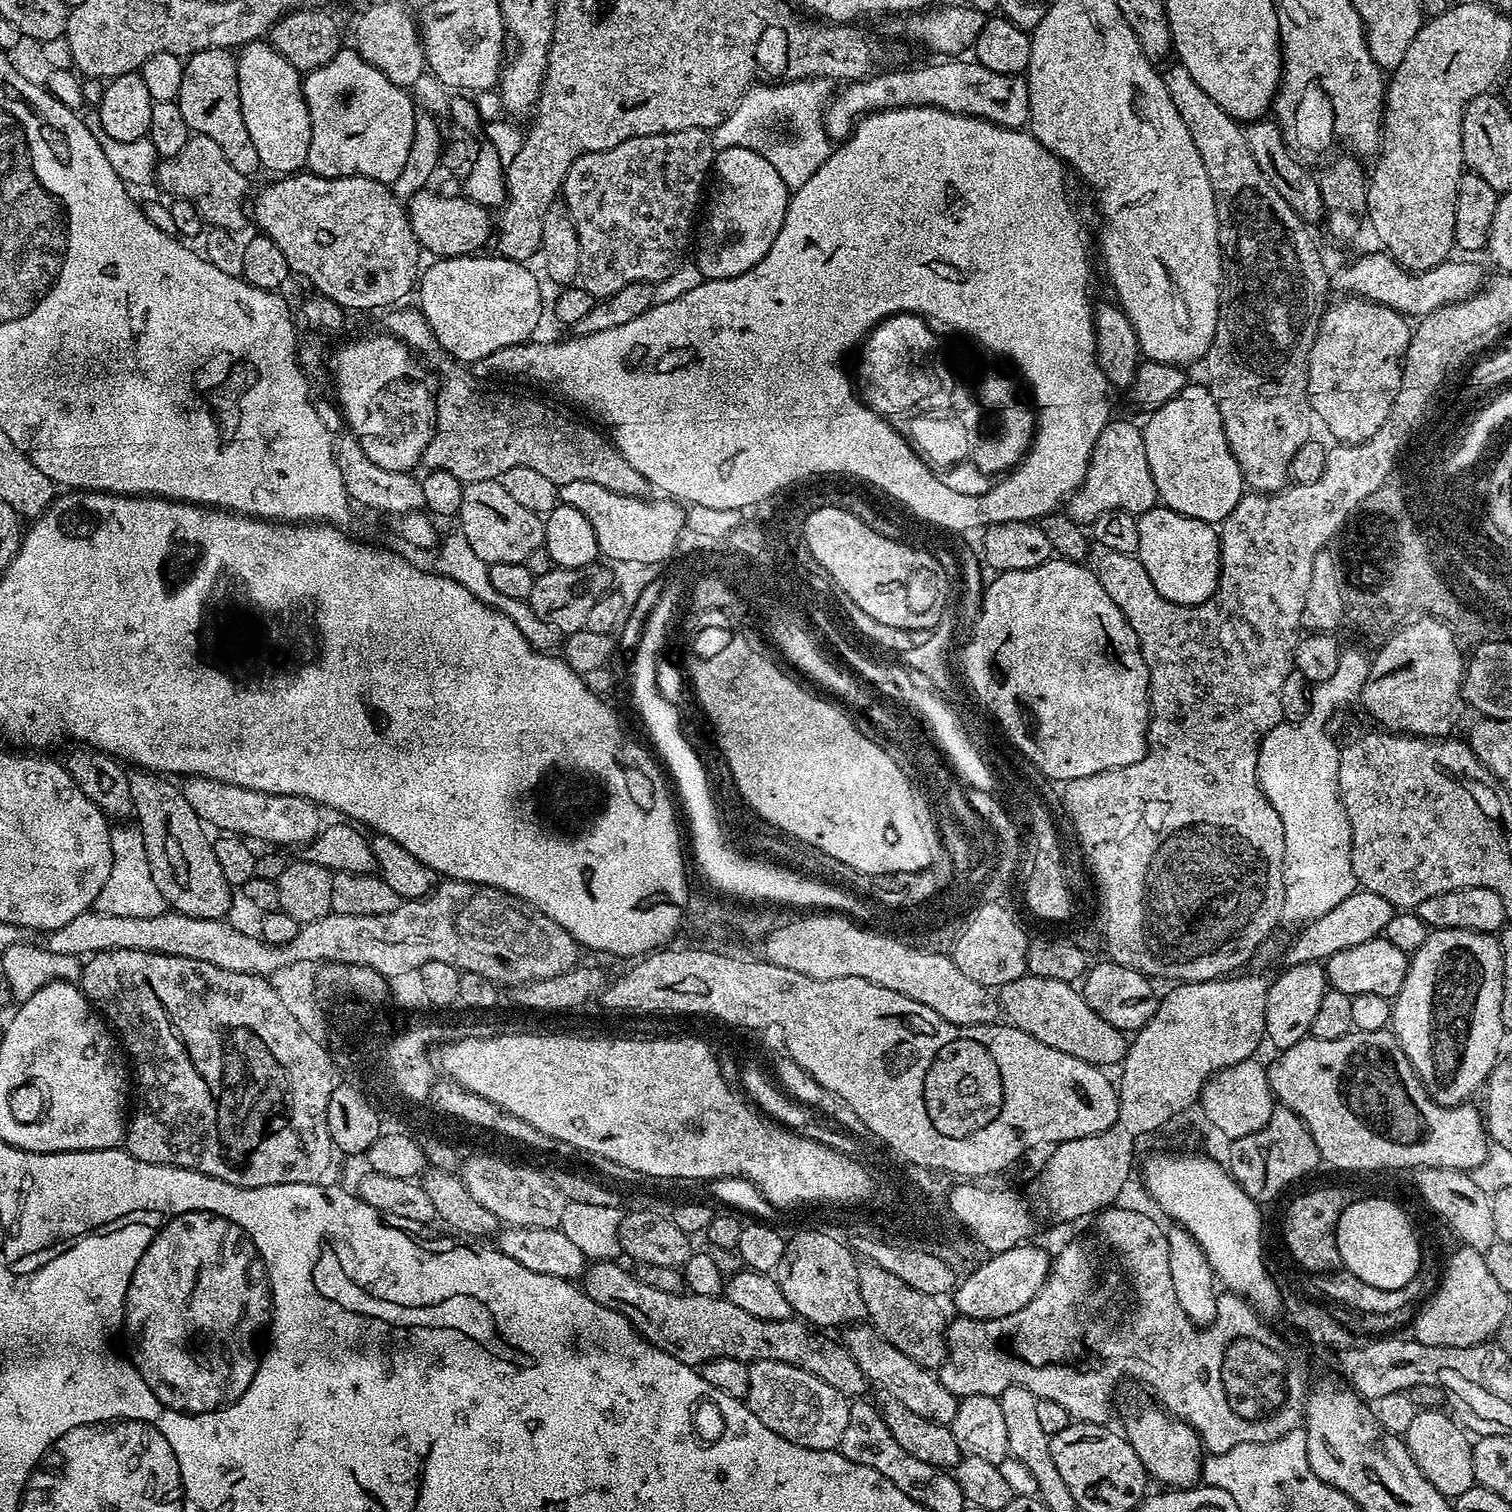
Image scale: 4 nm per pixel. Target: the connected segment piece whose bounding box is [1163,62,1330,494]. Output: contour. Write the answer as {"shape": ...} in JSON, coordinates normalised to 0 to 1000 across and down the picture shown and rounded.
{"shape":[[[780,41],[776,42],[776,45],[773,48],[771,47],[769,51],[771,54],[771,60],[774,60],[774,67],[776,67],[782,81],[784,81],[784,86],[787,86],[787,91],[790,91],[790,97],[792,97],[792,102],[795,102],[795,110],[798,110],[798,115],[800,118],[800,123],[803,126],[803,134],[807,150],[807,165],[810,173],[810,182],[807,194],[806,216],[798,236],[799,249],[802,252],[798,252],[798,255],[801,258],[803,266],[806,266],[806,271],[808,274],[808,282],[811,284],[811,291],[815,298],[815,302],[817,304],[821,311],[823,321],[831,327],[846,325],[853,319],[856,300],[858,300],[858,298],[861,298],[861,295],[869,288],[869,286],[868,286],[869,273],[868,267],[865,265],[865,237],[873,218],[873,212],[876,209],[876,203],[880,198],[880,180],[879,178],[876,178],[876,172],[873,170],[873,167],[870,165],[867,155],[865,154],[864,150],[866,149],[863,144],[854,138],[847,128],[845,128],[845,126],[843,126],[843,123],[840,123],[840,118],[837,118],[837,115],[835,115],[835,112],[832,112],[832,107],[829,107],[829,102],[827,102],[827,97],[824,97],[821,80],[811,75],[811,73],[808,73],[808,70],[806,70],[806,67],[803,67],[803,65],[800,65],[800,62],[798,62],[798,60],[795,60],[795,57],[792,57],[792,54],[790,54],[790,52],[787,52],[787,46],[782,45]]]}

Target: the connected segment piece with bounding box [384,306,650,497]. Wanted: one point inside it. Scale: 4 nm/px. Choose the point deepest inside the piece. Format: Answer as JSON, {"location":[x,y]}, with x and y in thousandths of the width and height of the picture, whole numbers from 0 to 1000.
{"location":[317,288]}

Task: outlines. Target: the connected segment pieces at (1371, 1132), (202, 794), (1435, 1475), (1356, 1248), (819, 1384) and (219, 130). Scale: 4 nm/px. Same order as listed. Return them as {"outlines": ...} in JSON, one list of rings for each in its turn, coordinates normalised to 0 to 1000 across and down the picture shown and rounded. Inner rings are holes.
{"outlines":[[[[918,680],[909,681],[908,683],[893,682],[888,687],[869,687],[864,685],[862,687],[856,689],[856,692],[849,694],[847,698],[842,704],[838,704],[839,715],[841,719],[841,724],[849,732],[856,734],[862,744],[866,747],[870,759],[874,762],[878,762],[884,771],[894,772],[912,772],[913,771],[930,771],[930,770],[954,770],[956,772],[961,772],[965,775],[973,776],[974,773],[981,769],[985,761],[985,752],[983,748],[981,739],[976,729],[969,729],[964,733],[955,733],[947,728],[946,724],[942,720],[942,716],[937,712],[934,703],[930,700],[925,687]]],[[[136,513],[124,514],[124,515],[121,517],[120,521],[122,522],[122,527],[123,528],[123,530],[126,530],[126,535],[128,536],[128,538],[130,538],[132,543],[134,543],[134,544],[138,546],[141,545],[142,547],[146,548],[143,549],[145,549],[146,551],[163,554],[167,557],[173,556],[173,558],[177,558],[175,560],[185,560],[183,558],[196,558],[196,560],[200,560],[205,558],[208,554],[208,553],[212,552],[212,548],[213,547],[213,542],[212,542],[212,535],[206,529],[203,529],[199,526],[192,526],[192,525],[179,525],[178,524],[171,524],[171,522],[163,522],[160,520],[155,520],[154,519],[150,519],[149,517],[144,517],[144,516],[136,515]]],[[[937,933],[927,952],[931,955],[935,967],[938,967],[938,972],[943,975],[946,983],[948,983],[948,985],[956,990],[962,991],[970,988],[970,985],[976,981],[974,966],[974,953],[972,948],[957,933],[956,934]]],[[[905,794],[905,796],[892,799],[889,805],[885,806],[884,818],[887,837],[898,843],[901,848],[906,848],[906,851],[925,853],[929,847],[933,845],[934,839],[937,839],[937,820],[934,820],[934,815],[931,815],[931,807],[929,807],[921,796]]],[[[498,899],[495,902],[493,928],[504,943],[509,943],[512,948],[536,959],[555,958],[562,938],[562,924],[528,903],[514,899]]],[[[140,32],[129,34],[122,40],[120,60],[118,67],[120,78],[123,78],[125,88],[142,91],[143,96],[149,102],[149,107],[163,118],[166,114],[173,113],[171,99],[165,92],[165,86],[160,81],[160,67],[157,62],[156,37],[149,32]]]]}

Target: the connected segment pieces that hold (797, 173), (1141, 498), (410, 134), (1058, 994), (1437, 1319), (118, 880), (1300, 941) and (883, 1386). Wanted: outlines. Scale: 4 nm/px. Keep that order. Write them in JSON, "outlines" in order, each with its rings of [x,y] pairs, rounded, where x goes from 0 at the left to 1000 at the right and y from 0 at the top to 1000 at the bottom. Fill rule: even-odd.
{"outlines":[[[[535,52],[534,53],[522,53],[521,54],[501,54],[495,58],[495,61],[488,67],[488,70],[474,85],[470,85],[472,99],[477,98],[499,98],[505,99],[508,93],[508,87],[505,84],[507,82],[532,82],[527,86],[526,90],[522,93],[516,93],[509,98],[505,99],[505,104],[515,112],[517,120],[520,120],[522,126],[533,123],[533,120],[540,114],[541,110],[549,104],[552,99],[551,93],[545,87],[545,75],[546,69],[551,63],[552,58],[548,54],[544,52]],[[534,82],[540,82],[536,85]]],[[[733,277],[722,298],[718,316],[705,331],[706,341],[715,348],[720,348],[732,339],[753,340],[765,335],[765,333],[763,313],[761,313],[755,281],[748,280],[746,278]]],[[[233,30],[226,31],[225,34],[221,36],[221,38],[218,41],[216,41],[216,44],[203,48],[203,50],[200,51],[200,55],[201,57],[201,64],[204,68],[205,81],[206,81],[206,91],[205,91],[205,102],[204,103],[203,110],[208,114],[210,116],[218,116],[219,119],[224,116],[241,116],[245,119],[249,119],[250,120],[259,123],[265,115],[266,111],[268,110],[269,104],[271,104],[272,95],[274,93],[276,69],[274,65],[273,62],[271,60],[271,59],[264,58],[263,56],[258,54],[258,52],[255,52],[255,49],[253,49],[253,46],[245,44],[245,41],[242,41],[242,38],[237,36],[235,31]]],[[[679,644],[663,651],[660,654],[660,661],[666,677],[679,681],[679,684],[687,687],[687,689],[692,689],[692,692],[697,692],[697,694],[702,694],[702,697],[710,697],[710,700],[716,700],[716,702],[738,705],[746,696],[747,686],[726,671],[711,650]]],[[[966,828],[960,834],[957,849],[952,857],[945,856],[938,863],[939,868],[934,876],[933,883],[943,890],[975,890],[986,887],[991,882],[993,872],[999,864],[999,857],[991,851],[988,843],[983,837],[981,831],[975,828]]],[[[89,546],[75,547],[73,560],[74,560],[73,581],[70,581],[70,586],[67,586],[67,591],[65,591],[62,599],[63,603],[81,607],[102,607],[110,603],[107,591],[104,591],[104,586],[102,586],[102,581],[99,578],[97,560],[94,557],[93,548]]],[[[897,589],[894,590],[882,602],[877,602],[874,607],[869,607],[862,612],[862,615],[858,619],[857,622],[852,627],[849,637],[853,638],[869,638],[878,636],[885,628],[893,628],[893,626],[901,626],[901,623],[915,620],[917,615],[917,610],[919,610],[922,601],[917,594],[914,594],[908,590]]],[[[576,875],[562,876],[558,879],[558,881],[557,888],[562,893],[565,901],[567,901],[567,906],[570,906],[575,916],[594,925],[594,927],[598,928],[599,933],[604,933],[607,938],[629,942],[634,924],[628,922],[626,917],[623,917],[622,911],[618,907],[610,905],[607,901],[599,898],[599,896],[597,896],[597,893],[594,893],[594,890],[591,890],[591,888],[587,886]]]]}

